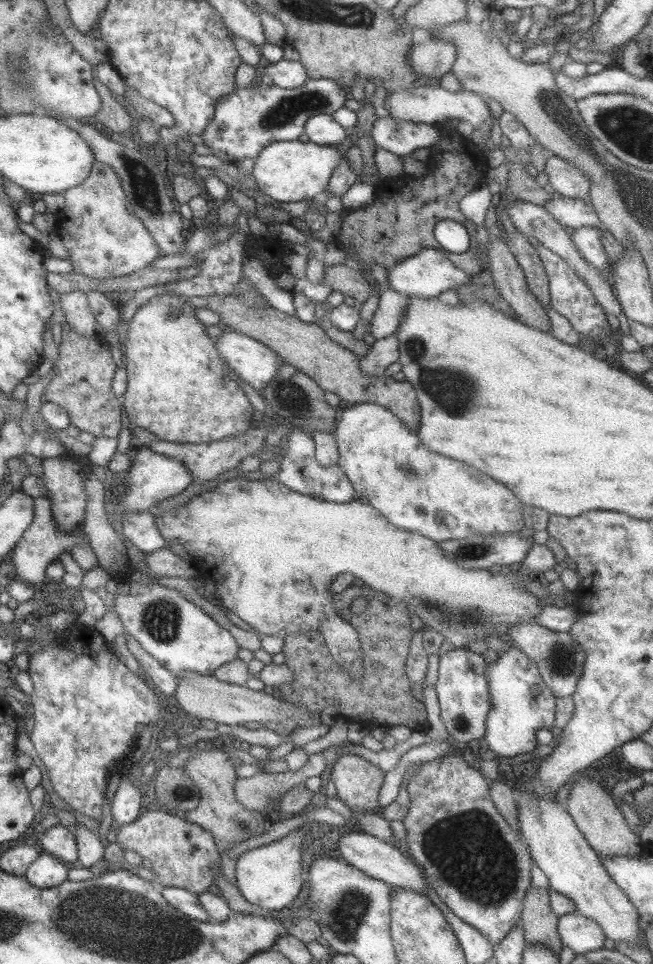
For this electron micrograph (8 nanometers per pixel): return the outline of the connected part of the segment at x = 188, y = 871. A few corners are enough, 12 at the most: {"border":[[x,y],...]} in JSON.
{"border":[[149,811],[116,831],[155,884],[214,891],[220,852],[211,834]]}

